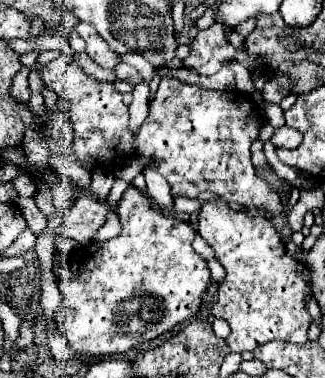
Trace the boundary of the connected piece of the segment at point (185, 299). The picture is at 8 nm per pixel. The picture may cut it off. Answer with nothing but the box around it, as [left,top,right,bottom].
[56,186,212,356]

